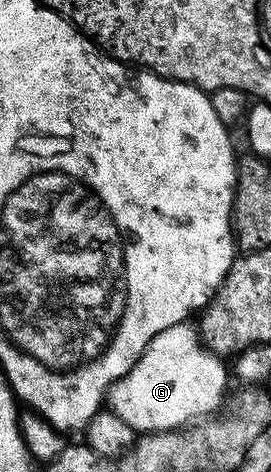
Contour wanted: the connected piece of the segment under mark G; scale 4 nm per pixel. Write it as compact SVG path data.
M182 321L163 329L163 333L151 337L139 361L135 361L133 368L122 379L114 381L109 388L108 410L121 417L134 433L160 433L188 429L216 416L222 410L227 399L225 386L229 383L229 375L221 364L224 363L222 356L214 355L202 344L198 328L194 324L192 327L191 324L192 322Z

